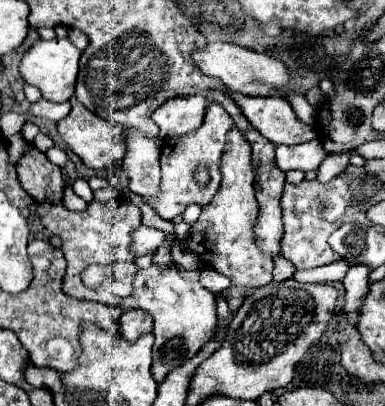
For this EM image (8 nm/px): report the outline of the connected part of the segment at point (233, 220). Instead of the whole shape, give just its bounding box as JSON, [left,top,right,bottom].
[186,128,272,310]

